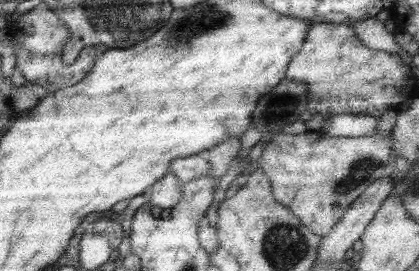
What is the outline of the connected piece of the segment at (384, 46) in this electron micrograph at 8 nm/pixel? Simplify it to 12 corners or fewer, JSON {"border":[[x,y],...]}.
{"border":[[368,18],[352,26],[364,48],[396,56],[394,42],[384,22]]}

